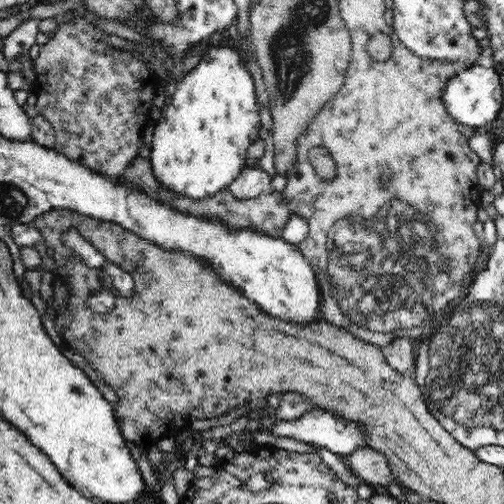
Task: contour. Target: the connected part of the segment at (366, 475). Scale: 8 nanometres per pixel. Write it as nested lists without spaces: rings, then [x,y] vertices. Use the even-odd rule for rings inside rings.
[[[364,446],[342,456],[348,468],[371,487],[384,488],[387,484],[399,484],[392,473],[388,459],[380,451]]]

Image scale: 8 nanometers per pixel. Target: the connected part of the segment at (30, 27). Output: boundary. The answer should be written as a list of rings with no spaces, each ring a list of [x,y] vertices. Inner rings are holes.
[[[27,19],[10,33],[10,35],[2,38],[2,41],[4,41],[2,53],[9,63],[19,59],[18,57],[22,56],[22,54],[34,54],[36,36],[38,36],[39,32],[38,24],[39,21]]]

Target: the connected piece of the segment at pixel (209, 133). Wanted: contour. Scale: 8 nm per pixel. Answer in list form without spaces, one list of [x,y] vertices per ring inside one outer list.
[[[214,42],[208,44],[208,54],[204,54],[203,57],[204,60],[177,84],[172,101],[162,112],[164,120],[154,124],[149,156],[153,173],[162,186],[168,186],[169,190],[196,199],[208,198],[220,190],[229,188],[247,166],[248,146],[260,138],[261,129],[260,104],[254,93],[252,76],[246,70],[247,63],[232,48],[214,47]]]

